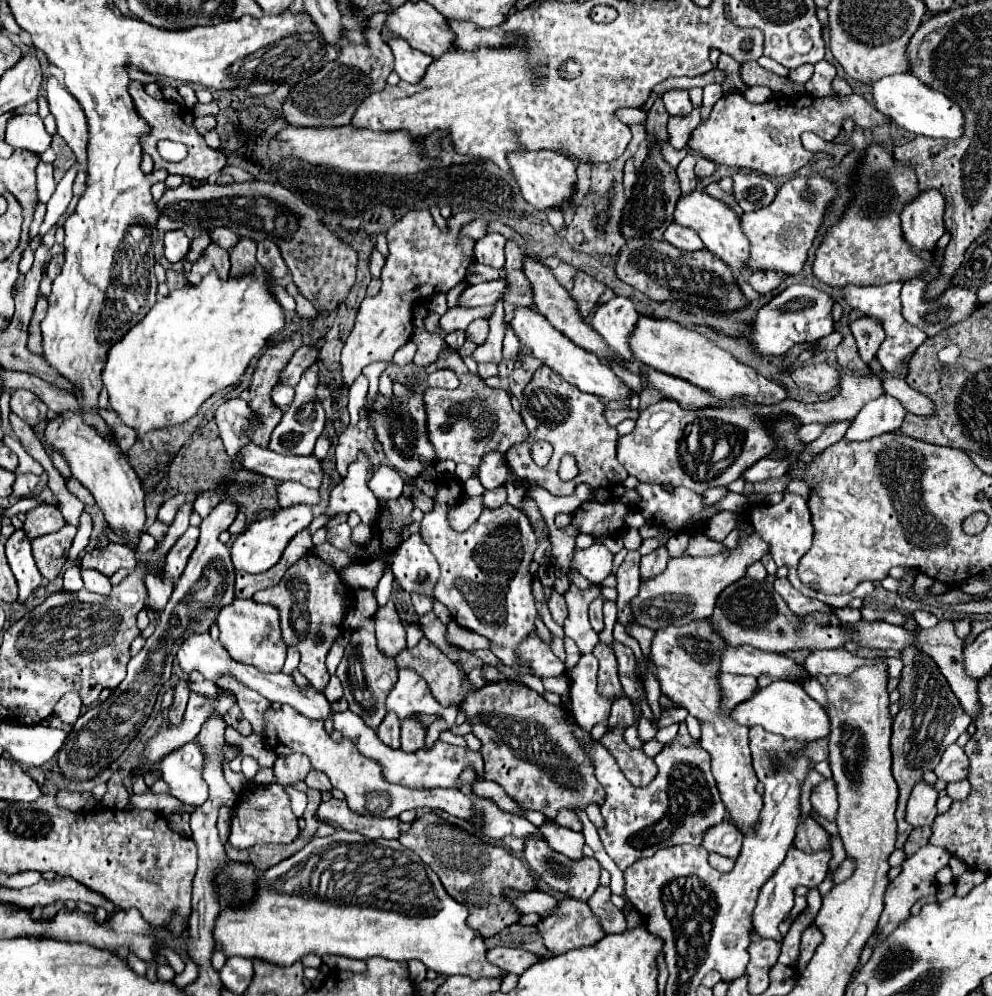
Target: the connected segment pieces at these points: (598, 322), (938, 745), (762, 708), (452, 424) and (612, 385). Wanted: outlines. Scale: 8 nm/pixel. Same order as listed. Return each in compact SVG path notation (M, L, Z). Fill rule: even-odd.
M615 297L609 303L597 307L591 325L623 361L633 363L629 337L637 327L637 319L639 319L639 313L633 301L625 297Z
M907 647L901 653L901 659L905 663L903 677L901 677L901 683L899 683L901 711L893 721L893 737L891 737L893 777L895 777L897 785L899 785L897 849L903 847L909 833L913 831L913 827L905 821L905 805L907 805L907 799L909 799L909 793L911 793L913 785L923 779L923 773L927 769L933 771L937 767L937 763L941 761L941 755L947 749L947 745L955 743L957 737L961 733L965 733L969 723L973 721L961 709L957 697L949 689L945 677L941 677L941 673L939 673L939 669L937 669L937 665L933 663L931 657L927 657L925 653L917 651L913 647Z
M775 681L769 687L759 689L753 699L737 705L731 717L741 725L747 725L747 727L761 725L769 733L783 735L785 739L797 739L803 743L827 739L829 725L831 725L827 711L817 701L813 701L797 683L789 683L789 681Z
M453 349L441 351L437 361L429 365L425 371L432 373L444 368L454 371L461 383L453 391L431 387L425 391L429 439L439 459L453 459L455 463L467 463L477 467L485 453L491 451L505 453L511 445L525 443L529 439L527 427L521 415L513 411L509 393L503 387L489 389L481 377L469 373L459 353L455 353Z
M529 307L515 309L515 319L511 323L511 329L517 333L519 341L525 345L525 349L529 349L537 359L541 359L541 363L549 365L559 375L563 375L571 385L577 385L583 393L591 393L591 395L603 397L607 401L625 401L625 399L631 397L631 393L633 393L631 387L625 385L625 381L621 381L611 371L611 367L607 363L603 363L601 359L597 359L595 353L589 353L589 351L581 349L579 345L575 345L569 337L565 337L563 333L559 333L535 309L529 309Z

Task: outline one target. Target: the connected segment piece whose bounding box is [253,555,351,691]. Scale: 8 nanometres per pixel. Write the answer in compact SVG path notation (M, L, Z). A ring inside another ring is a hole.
M303 555L295 565L291 565L285 573L285 577L269 589L257 591L253 595L257 603L269 603L275 609L279 609L281 617L281 631L283 631L283 641L287 645L293 645L301 653L301 663L299 671L307 677L307 681L315 689L323 689L329 683L329 673L325 667L325 657L331 649L331 645L337 641L345 609L351 605L351 591L343 583L341 575L323 559L317 555ZM323 633L323 643L317 647L315 645L315 635Z

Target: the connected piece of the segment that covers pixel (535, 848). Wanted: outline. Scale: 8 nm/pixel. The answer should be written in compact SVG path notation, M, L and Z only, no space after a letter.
M527 837L525 839L525 859L527 859L529 867L533 869L533 873L537 873L547 885L551 885L557 891L567 893L573 899L587 901L595 893L595 889L599 887L599 871L601 871L601 867L597 863L597 859L583 857L579 861L571 861L565 855L553 851L547 845L547 841L537 841L533 837Z

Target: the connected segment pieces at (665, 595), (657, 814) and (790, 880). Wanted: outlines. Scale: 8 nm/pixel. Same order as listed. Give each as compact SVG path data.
M757 531L739 537L739 545L731 549L729 553L717 553L713 557L675 557L669 559L667 569L657 575L655 579L649 579L641 585L639 595L631 603L631 611L639 625L645 625L649 629L665 629L669 625L687 625L699 617L711 617L715 609L715 601L719 593L745 577L747 567L755 561L761 561L761 557L769 553L769 543L757 535Z
M575 725L575 733L593 759L597 781L605 789L605 805L601 807L601 813L607 825L599 829L599 837L607 855L617 863L621 871L625 871L637 859L651 857L663 847L683 843L701 845L705 831L725 819L723 801L711 775L711 757L701 749L697 741L695 747L683 747L677 743L677 739L667 743L655 757L659 767L655 781L647 787L636 788L625 779L609 751L601 749L603 745L599 741L595 741L579 725Z
M797 847L789 849L785 861L777 867L777 873L773 873L773 877L769 877L769 881L761 887L757 907L753 911L753 927L761 937L783 941L783 935L779 931L779 923L785 921L793 909L793 889L799 885L819 887L819 883L827 877L829 859L831 859L831 849L817 851L817 853L803 853Z

